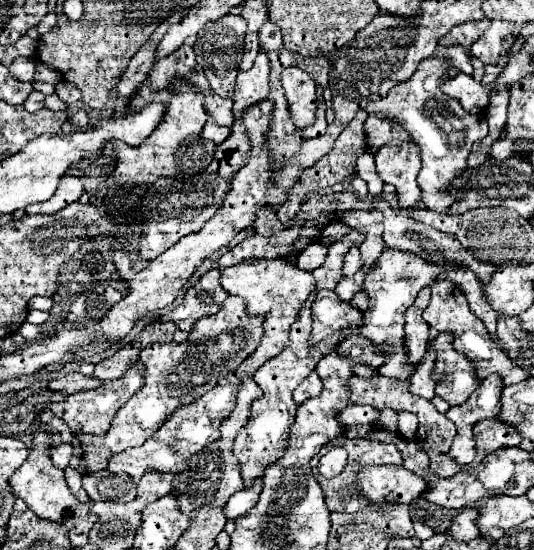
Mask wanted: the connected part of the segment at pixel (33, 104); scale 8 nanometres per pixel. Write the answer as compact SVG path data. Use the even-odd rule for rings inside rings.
M32 91L30 93L30 97L26 99L26 103L24 103L24 107L26 107L26 111L30 111L30 113L34 113L34 111L38 111L38 109L42 109L44 107L44 93L40 93L40 91Z

